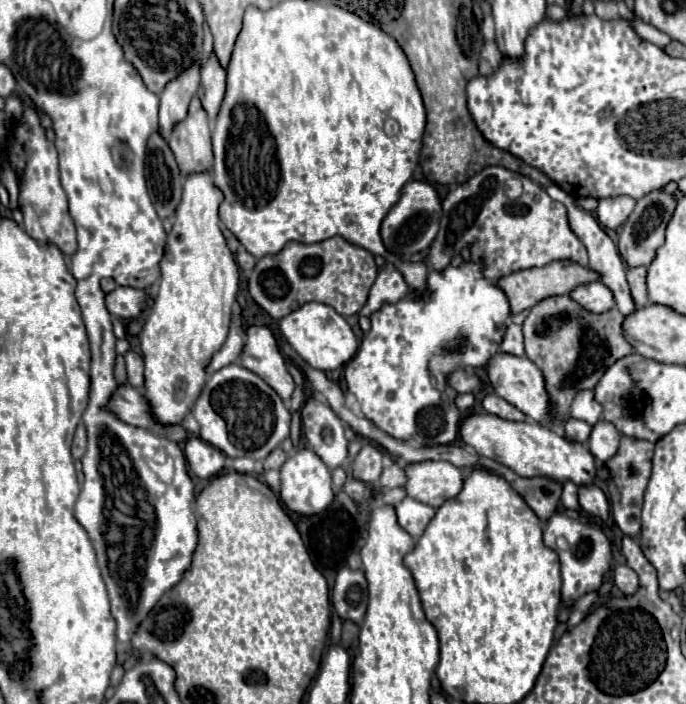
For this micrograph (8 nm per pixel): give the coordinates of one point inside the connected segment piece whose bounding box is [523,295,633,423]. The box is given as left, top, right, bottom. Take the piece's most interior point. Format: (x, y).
(572, 346)

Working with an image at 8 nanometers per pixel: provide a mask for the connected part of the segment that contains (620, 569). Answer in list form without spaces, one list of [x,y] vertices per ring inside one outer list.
[[[617,565],[613,579],[615,579],[615,587],[619,587],[625,595],[633,595],[639,589],[637,573],[627,565]]]

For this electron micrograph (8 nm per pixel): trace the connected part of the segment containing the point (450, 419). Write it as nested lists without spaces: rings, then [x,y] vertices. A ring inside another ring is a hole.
[[[465,261],[461,267],[447,267],[441,273],[429,273],[427,293],[415,299],[411,293],[395,303],[383,305],[379,313],[371,315],[371,331],[363,337],[359,351],[345,369],[347,389],[357,397],[361,411],[381,431],[403,441],[417,445],[445,445],[453,443],[459,433],[461,411],[453,399],[457,391],[447,385],[447,375],[457,369],[485,367],[487,361],[499,353],[505,325],[511,317],[505,293],[483,277],[483,265]]]

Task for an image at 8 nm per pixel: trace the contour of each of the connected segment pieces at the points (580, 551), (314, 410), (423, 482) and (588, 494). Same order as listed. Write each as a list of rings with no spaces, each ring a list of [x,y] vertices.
[[[555,513],[543,527],[543,541],[559,555],[561,561],[561,599],[565,607],[573,607],[579,597],[599,589],[599,585],[603,583],[603,575],[609,571],[611,565],[611,547],[603,531],[595,529],[593,525],[571,519],[565,513]]]
[[[309,397],[301,409],[303,431],[309,447],[323,459],[331,469],[339,467],[347,459],[345,427],[335,411],[315,397]]]
[[[419,461],[419,463],[407,463],[403,465],[403,471],[407,475],[405,481],[405,493],[407,497],[431,505],[433,509],[437,509],[439,505],[443,505],[443,501],[447,497],[455,497],[455,493],[459,493],[459,489],[463,487],[463,471],[455,465],[451,465],[449,461]]]
[[[583,485],[583,487],[579,487],[579,505],[581,505],[581,509],[585,513],[597,515],[603,521],[607,519],[609,501],[607,501],[605,493],[597,485]]]

